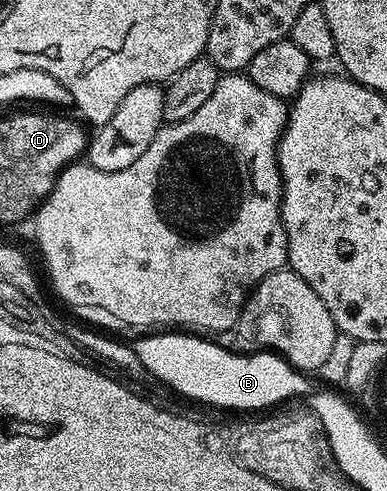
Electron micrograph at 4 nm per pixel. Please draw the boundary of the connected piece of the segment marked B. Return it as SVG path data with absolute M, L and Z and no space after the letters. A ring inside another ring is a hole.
M154 334L157 335L153 338L153 358L144 359L146 371L150 375L153 373L158 383L167 384L193 400L223 408L253 410L277 404L291 396L304 397L312 391L313 387L302 371L294 369L284 358L272 352L235 354L197 334Z

